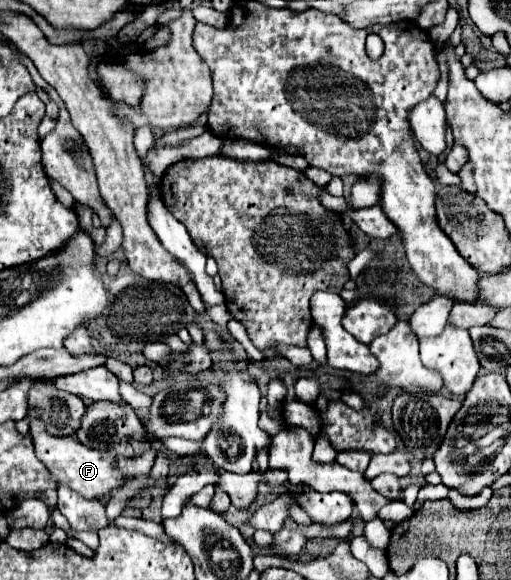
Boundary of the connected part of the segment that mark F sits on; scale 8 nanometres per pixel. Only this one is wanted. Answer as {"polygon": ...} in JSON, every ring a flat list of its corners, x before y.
{"polygon":[[32,411,32,415,30,415,30,435,34,441,36,457,48,467,48,471,60,485,68,485,70,489,74,489,76,493,80,493,86,499,98,499,100,495,110,493,112,489,120,487,118,471,112,467,116,453,112,453,112,451,100,453,90,447,84,447,76,437,50,435,42,423,42,417,36,411]]}

